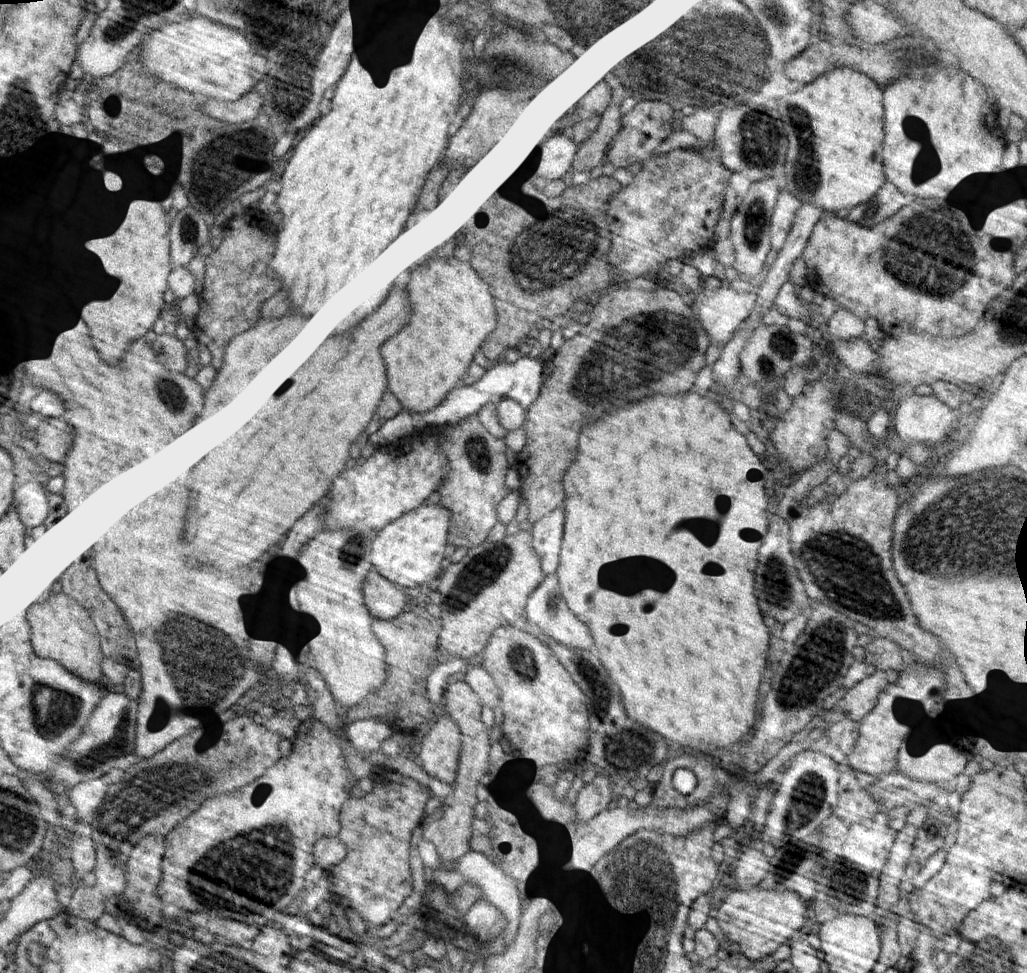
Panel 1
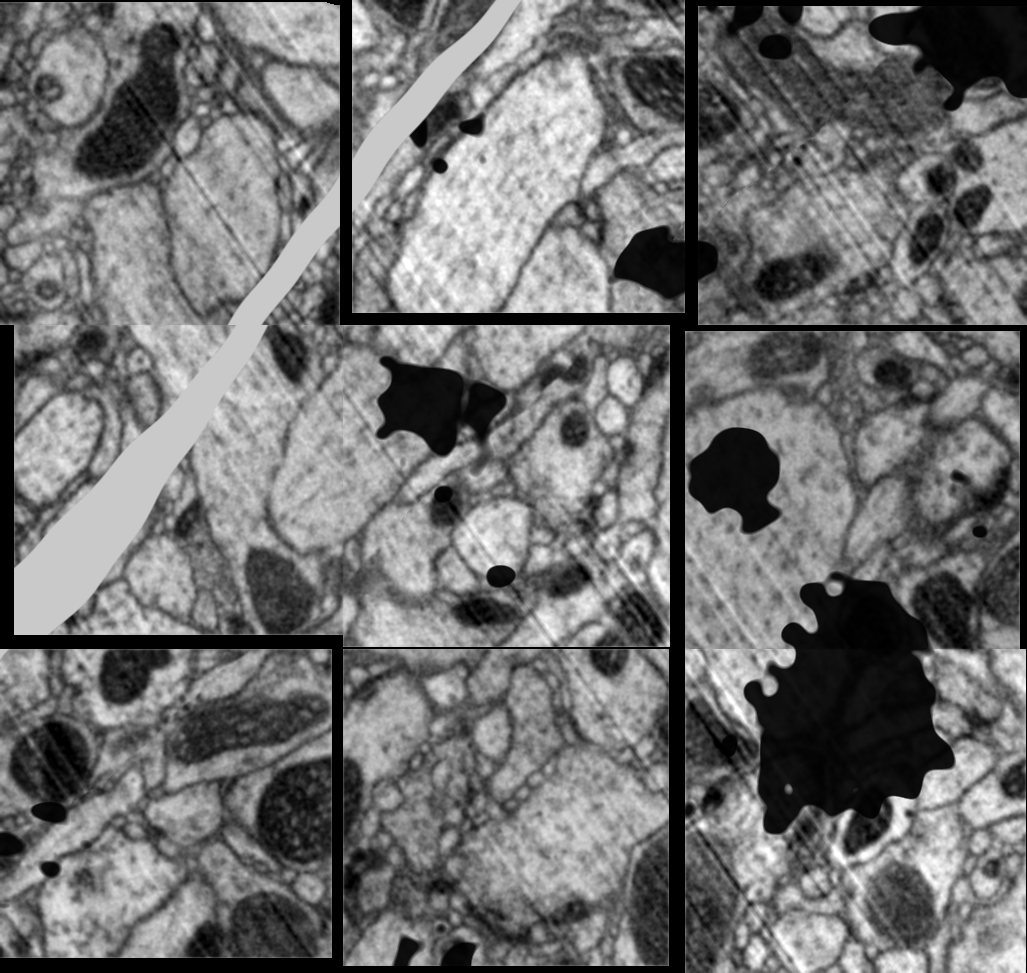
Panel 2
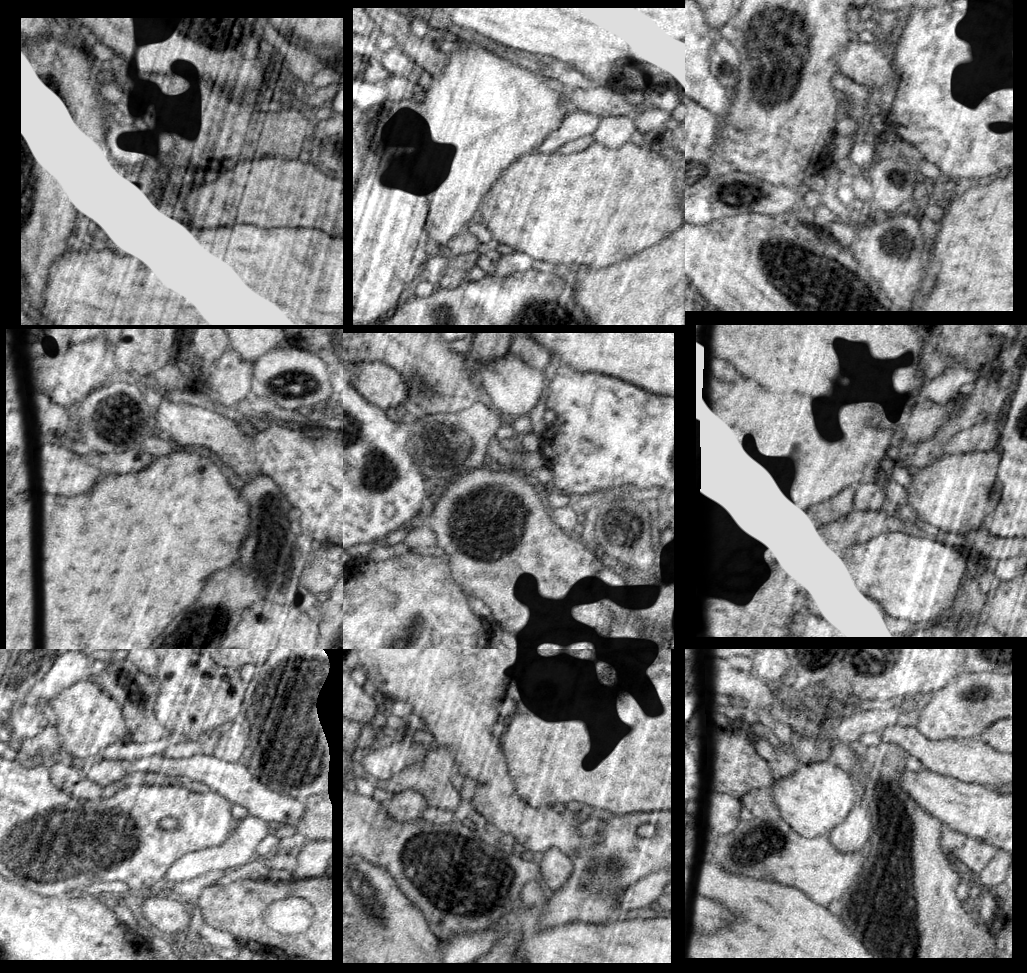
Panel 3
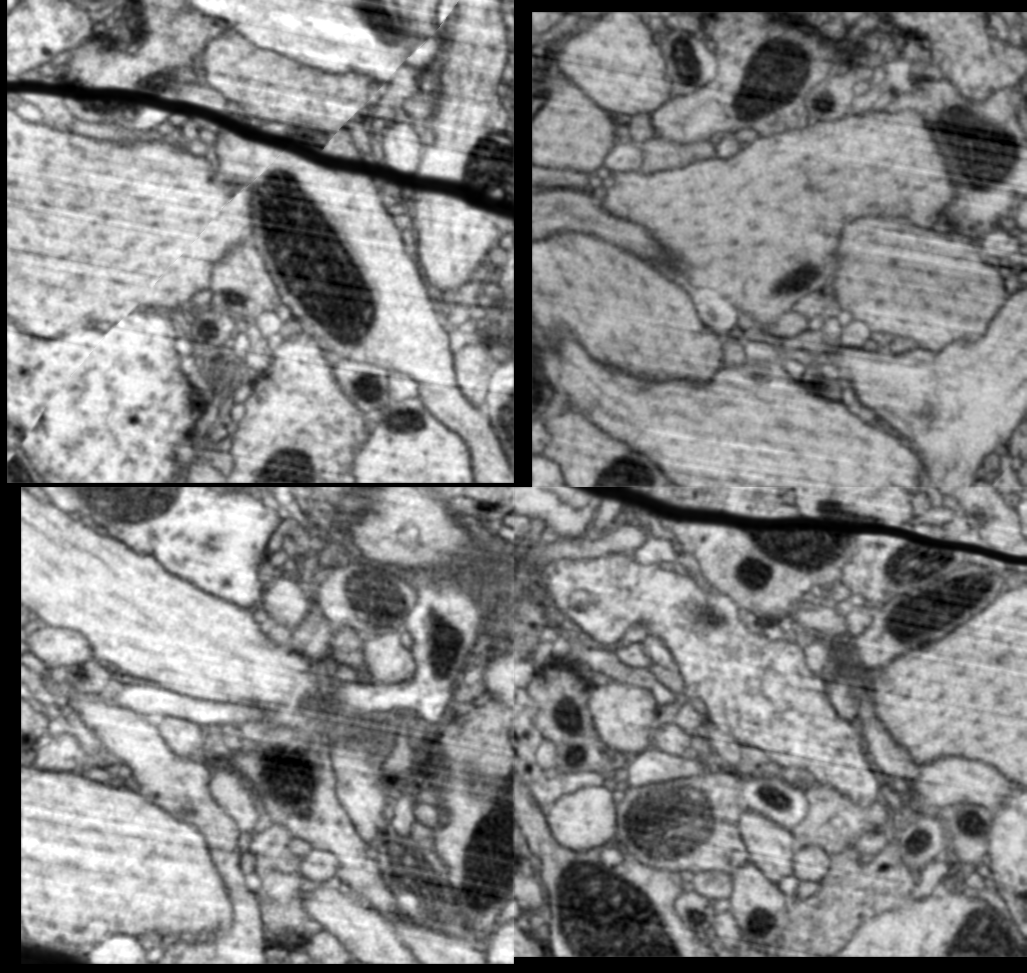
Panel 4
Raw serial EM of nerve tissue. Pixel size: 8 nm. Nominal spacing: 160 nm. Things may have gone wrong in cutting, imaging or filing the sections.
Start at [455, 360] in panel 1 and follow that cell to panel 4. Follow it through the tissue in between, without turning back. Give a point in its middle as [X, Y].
[265, 87]

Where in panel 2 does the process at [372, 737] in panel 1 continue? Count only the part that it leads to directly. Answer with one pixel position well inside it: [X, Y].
[446, 690]

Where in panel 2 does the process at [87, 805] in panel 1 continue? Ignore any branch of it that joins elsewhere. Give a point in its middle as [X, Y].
[81, 826]

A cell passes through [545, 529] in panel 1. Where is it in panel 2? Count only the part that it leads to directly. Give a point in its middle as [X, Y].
[634, 555]

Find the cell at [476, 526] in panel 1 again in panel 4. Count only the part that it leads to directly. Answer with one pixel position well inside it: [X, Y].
[169, 37]

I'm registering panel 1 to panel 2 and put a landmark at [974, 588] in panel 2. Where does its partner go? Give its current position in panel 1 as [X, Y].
[881, 545]

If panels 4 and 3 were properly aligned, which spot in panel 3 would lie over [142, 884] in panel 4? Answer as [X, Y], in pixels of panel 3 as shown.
[553, 736]

